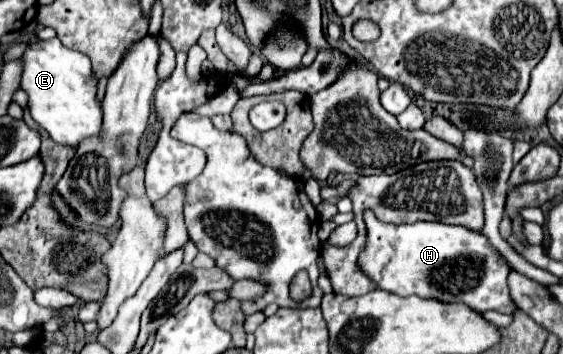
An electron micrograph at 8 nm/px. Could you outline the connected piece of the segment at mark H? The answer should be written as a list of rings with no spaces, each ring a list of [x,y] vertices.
[[[365,213],[367,243],[359,253],[359,269],[377,285],[393,295],[417,295],[443,303],[463,303],[477,313],[495,309],[513,313],[515,303],[507,293],[507,261],[491,247],[483,233],[445,223],[383,223],[373,213]]]

